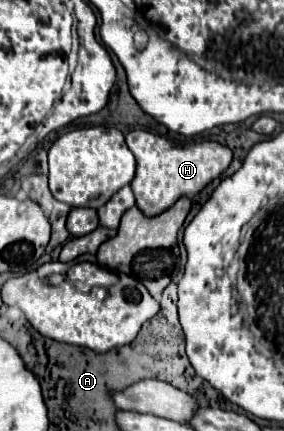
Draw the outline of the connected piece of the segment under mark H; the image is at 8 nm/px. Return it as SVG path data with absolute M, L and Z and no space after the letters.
M133 130L125 136L129 150L137 160L137 174L131 180L131 188L137 200L137 206L147 216L157 216L171 208L181 196L199 194L211 180L215 180L233 160L233 152L219 142L199 142L193 146L173 146L171 140L145 132Z

